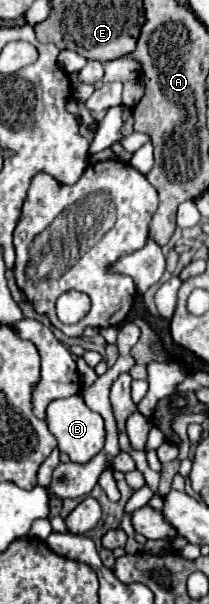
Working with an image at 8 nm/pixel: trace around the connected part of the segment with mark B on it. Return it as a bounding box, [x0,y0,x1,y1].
[47,394,105,462]

